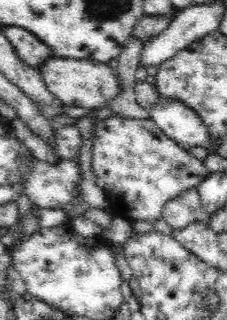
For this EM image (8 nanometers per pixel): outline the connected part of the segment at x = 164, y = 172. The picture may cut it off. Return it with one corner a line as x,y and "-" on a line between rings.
113,114
95,122
93,130
93,175
103,181
111,213
131,222
160,219
165,203
211,174
203,167
203,161
191,157
148,117
131,119

